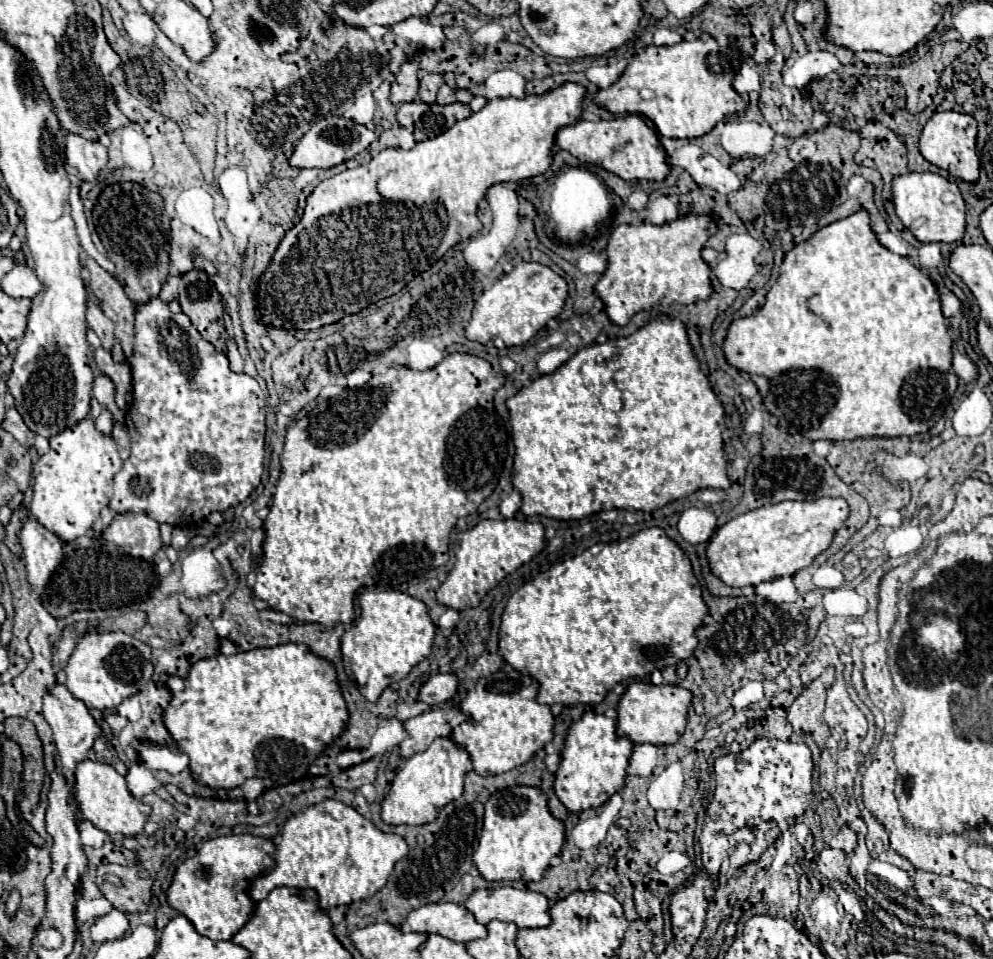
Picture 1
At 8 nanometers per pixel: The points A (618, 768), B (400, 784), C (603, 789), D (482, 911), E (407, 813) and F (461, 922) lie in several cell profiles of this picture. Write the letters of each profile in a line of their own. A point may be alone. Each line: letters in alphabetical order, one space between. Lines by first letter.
A C
B E
D
F

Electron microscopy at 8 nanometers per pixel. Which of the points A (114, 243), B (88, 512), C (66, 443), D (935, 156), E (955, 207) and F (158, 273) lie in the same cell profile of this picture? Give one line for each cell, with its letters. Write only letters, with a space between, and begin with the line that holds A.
A F
B C
D
E

